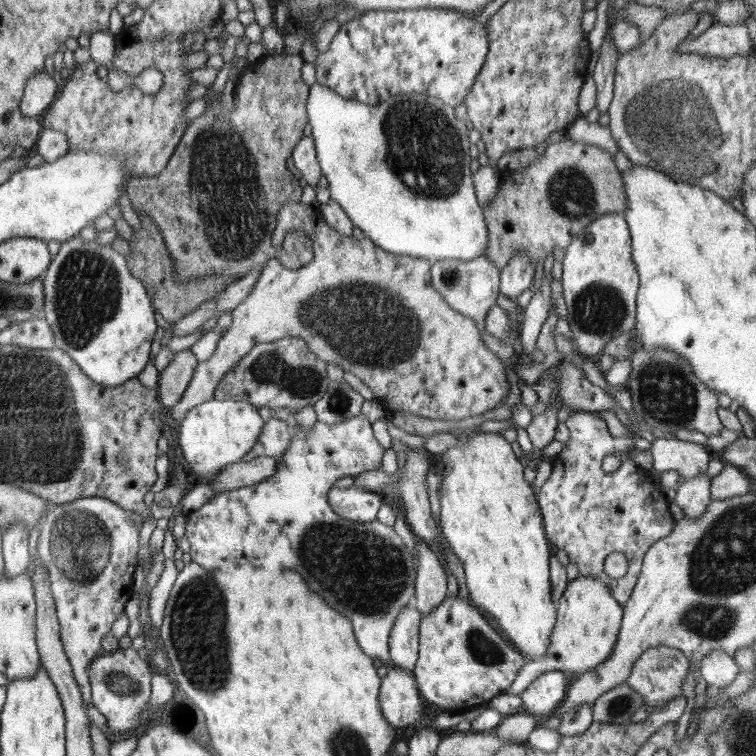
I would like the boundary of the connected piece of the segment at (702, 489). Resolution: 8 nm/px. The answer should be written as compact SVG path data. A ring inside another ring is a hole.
M695 476L685 480L679 488L675 488L675 506L679 506L679 510L685 514L685 518L701 518L705 508L711 502L711 478L703 476Z

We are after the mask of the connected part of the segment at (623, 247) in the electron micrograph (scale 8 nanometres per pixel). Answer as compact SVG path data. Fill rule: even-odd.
M605 214L595 222L585 226L583 234L577 234L571 244L561 254L563 262L563 302L567 306L567 322L573 332L573 348L587 358L597 358L603 346L619 334L627 334L635 326L635 308L637 308L637 290L639 290L639 274L635 272L635 264L631 260L631 234L625 222L625 214Z

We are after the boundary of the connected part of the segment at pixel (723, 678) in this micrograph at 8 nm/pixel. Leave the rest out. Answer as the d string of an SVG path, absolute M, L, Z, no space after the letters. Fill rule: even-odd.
M711 650L711 654L707 654L701 662L697 662L697 668L705 684L715 688L729 686L739 672L735 660L729 658L723 650Z

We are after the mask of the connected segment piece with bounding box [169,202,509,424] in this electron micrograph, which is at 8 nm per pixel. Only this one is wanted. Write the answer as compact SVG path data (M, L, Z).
M285 202L279 210L277 226L273 230L273 246L281 246L285 232L305 232L313 242L313 260L305 268L287 270L279 260L271 258L257 278L249 296L231 312L231 326L221 332L213 356L199 362L195 374L181 398L181 402L169 408L169 414L181 424L187 410L211 402L215 398L215 388L223 376L237 366L255 346L263 342L301 338L309 350L325 364L337 364L343 372L359 376L363 386L375 392L379 404L387 414L409 412L431 420L463 420L467 416L485 414L501 406L509 394L509 384L505 380L505 364L497 358L481 340L475 322L459 312L455 312L431 286L431 264L425 258L395 256L381 250L369 238L341 236L331 230L319 206L305 206L301 202Z

